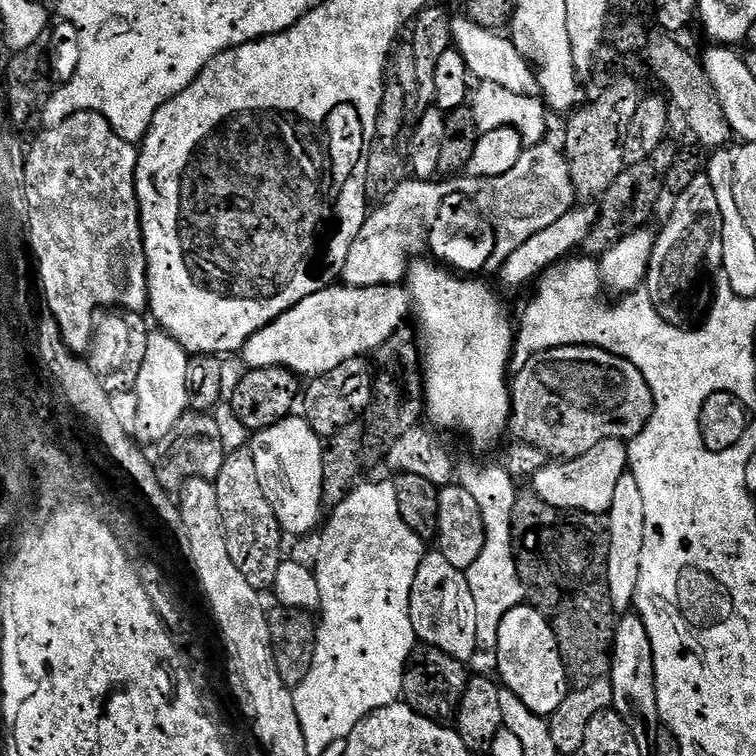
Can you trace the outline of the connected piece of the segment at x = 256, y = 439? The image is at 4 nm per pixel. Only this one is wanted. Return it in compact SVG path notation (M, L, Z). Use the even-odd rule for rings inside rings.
M293 414L286 420L280 420L274 426L263 428L251 439L250 447L254 454L254 466L258 469L258 482L262 482L262 494L266 494L281 529L287 535L289 532L292 536L304 536L307 532L314 531L316 527L319 529L322 524L320 508L325 507L322 494L322 458L325 445L322 443L321 437L317 436L307 420Z

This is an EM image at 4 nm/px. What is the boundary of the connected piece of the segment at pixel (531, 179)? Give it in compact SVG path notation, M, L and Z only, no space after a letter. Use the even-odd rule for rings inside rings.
M550 142L525 147L524 153L506 170L506 174L497 176L473 176L456 174L451 178L417 180L406 178L390 194L390 198L379 206L373 207L364 220L350 254L342 269L342 280L350 287L372 287L374 284L399 285L408 275L408 266L413 259L416 247L428 239L432 252L441 265L460 274L480 274L480 271L496 259L503 262L518 246L528 238L533 238L540 230L545 230L570 211L577 201L576 188L572 184L572 175L568 160L563 151Z

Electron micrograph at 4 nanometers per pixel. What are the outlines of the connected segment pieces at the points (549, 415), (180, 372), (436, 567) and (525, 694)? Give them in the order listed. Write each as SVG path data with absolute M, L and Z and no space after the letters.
M590 344L558 346L540 352L526 362L511 377L512 418L511 435L517 441L546 452L549 457L577 460L586 450L594 450L598 442L607 440L631 441L648 425L655 410L654 398L648 385L649 377L639 368L635 359L627 360Z
M163 330L149 331L146 350L142 353L142 370L138 370L138 382L134 389L138 400L135 439L144 446L155 446L170 430L174 422L189 411L186 390L186 366L189 353L174 337Z
M439 550L425 551L422 562L418 566L418 574L414 574L414 586L410 590L410 622L414 626L414 634L421 645L437 648L450 658L468 662L478 652L476 635L478 634L478 606L474 606L474 594L470 594L470 582L465 569L454 566Z
M525 602L519 604L498 626L498 642L494 649L496 668L500 671L498 680L503 687L509 688L534 714L551 718L554 710L562 706L568 696L570 685L564 669L564 659L556 641L556 635L548 619L539 610Z

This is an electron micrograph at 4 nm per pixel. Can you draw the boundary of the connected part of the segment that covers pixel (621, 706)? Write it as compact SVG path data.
M638 614L621 615L612 643L612 708L630 726L638 746L645 754L656 752L656 739L660 723L658 690L654 678L654 650L650 646L650 634L646 634L646 622Z

